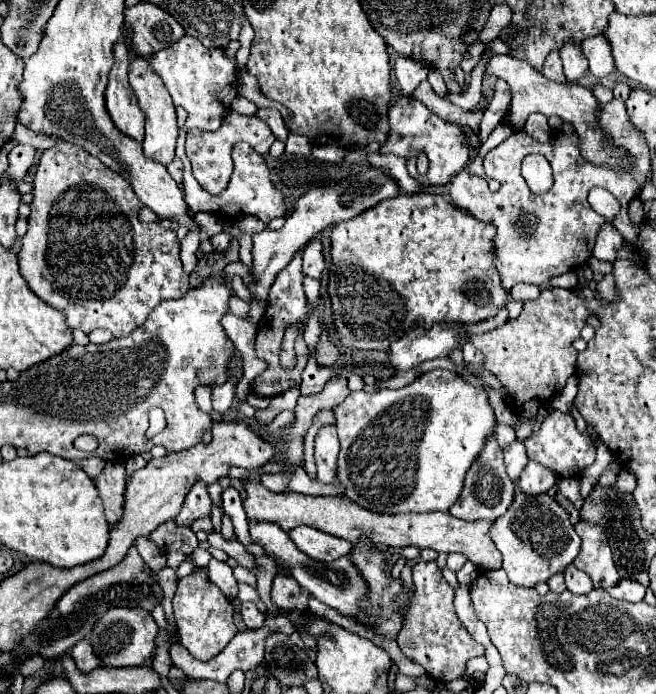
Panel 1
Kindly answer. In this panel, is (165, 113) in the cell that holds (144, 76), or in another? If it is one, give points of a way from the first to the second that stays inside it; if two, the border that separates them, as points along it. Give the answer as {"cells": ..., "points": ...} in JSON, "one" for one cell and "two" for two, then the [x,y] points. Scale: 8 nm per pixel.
{"cells":"one","points":[[157,95]]}

